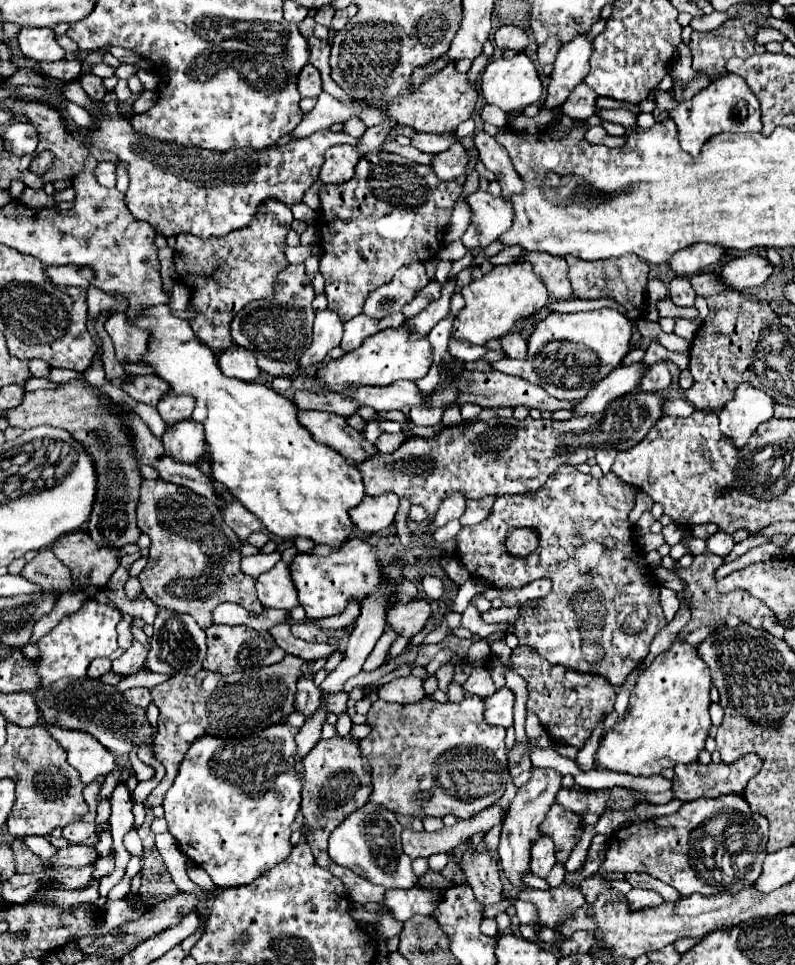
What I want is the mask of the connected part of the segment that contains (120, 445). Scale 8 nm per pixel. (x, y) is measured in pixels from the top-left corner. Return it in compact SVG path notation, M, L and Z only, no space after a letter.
M70 381L56 391L28 391L24 393L24 399L16 409L8 409L4 413L4 419L10 423L10 427L20 429L34 429L40 425L58 427L84 443L84 447L92 453L92 459L96 461L100 481L98 499L88 521L90 537L96 545L120 549L128 543L136 543L140 537L140 529L136 527L136 501L142 475L138 471L138 461L128 449L128 439L124 439L128 437L124 423L118 419L118 413L126 407L118 407L114 411L102 409L112 401L100 401L98 393L100 389L90 387L86 381Z

